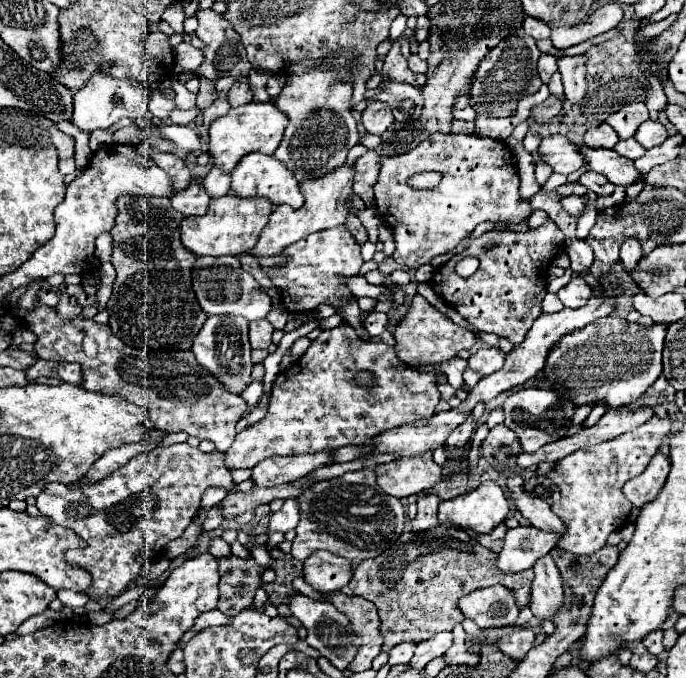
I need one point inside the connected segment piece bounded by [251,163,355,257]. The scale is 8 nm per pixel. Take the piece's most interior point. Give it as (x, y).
(326, 198)

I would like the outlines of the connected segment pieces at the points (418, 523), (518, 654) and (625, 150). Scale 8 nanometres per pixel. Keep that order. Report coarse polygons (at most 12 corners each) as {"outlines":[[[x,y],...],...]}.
{"outlines":[[[437,495],[417,499],[413,531],[437,525]],[[515,629],[497,647],[511,659],[523,659],[533,647],[533,631]],[[635,137],[621,139],[615,145],[619,155],[637,159],[645,153]]]}

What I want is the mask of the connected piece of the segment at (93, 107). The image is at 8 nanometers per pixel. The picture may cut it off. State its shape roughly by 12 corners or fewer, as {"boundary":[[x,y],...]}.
{"boundary":[[101,65],[79,89],[71,123],[91,133],[123,115],[151,119],[151,89]]}

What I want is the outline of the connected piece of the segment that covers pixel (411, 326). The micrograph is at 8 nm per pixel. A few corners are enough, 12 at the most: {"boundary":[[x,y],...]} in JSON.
{"boundary":[[421,295],[393,329],[409,367],[437,365],[477,337]]}

